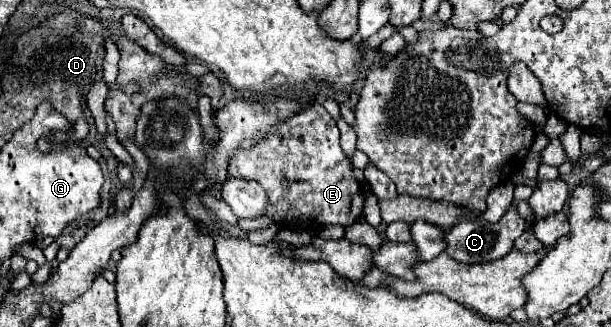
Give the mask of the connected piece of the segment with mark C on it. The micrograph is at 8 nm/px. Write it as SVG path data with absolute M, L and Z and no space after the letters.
M510 207L508 213L498 223L488 223L486 219L470 219L470 221L458 223L450 231L446 231L446 235L444 235L446 253L452 259L456 259L458 263L468 263L468 265L500 259L512 249L514 239L520 237L526 229L526 223L522 223L522 219L518 219L518 217L520 215L514 211L514 207Z

